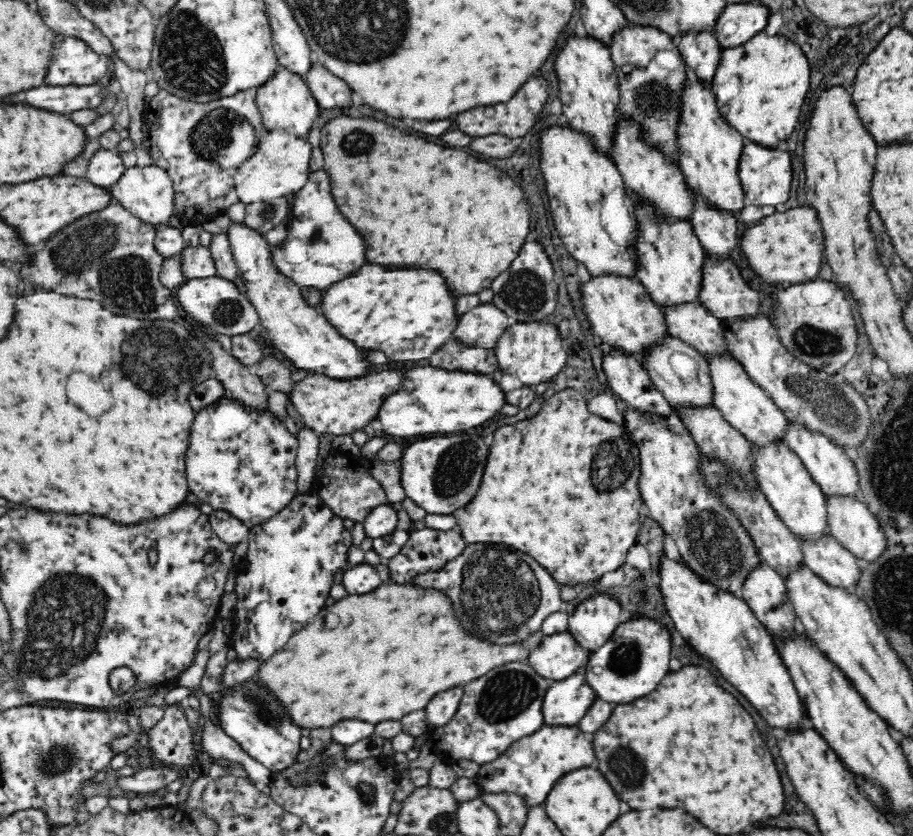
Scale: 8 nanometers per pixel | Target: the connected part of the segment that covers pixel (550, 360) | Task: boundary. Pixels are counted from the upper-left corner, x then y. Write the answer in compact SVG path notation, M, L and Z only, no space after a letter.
M512 323L499 338L496 348L493 348L496 362L503 374L516 376L524 387L536 387L538 384L548 384L562 372L564 366L572 361L563 347L563 338L558 327L552 323Z

